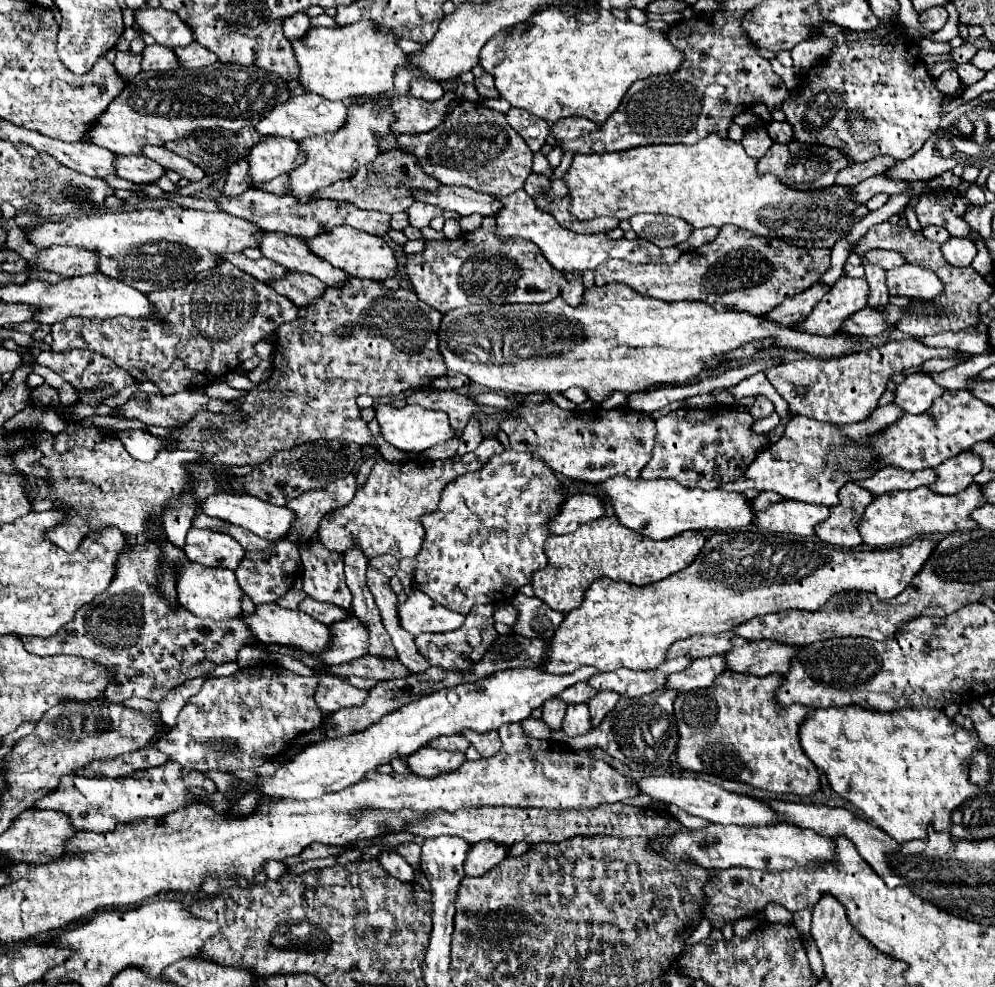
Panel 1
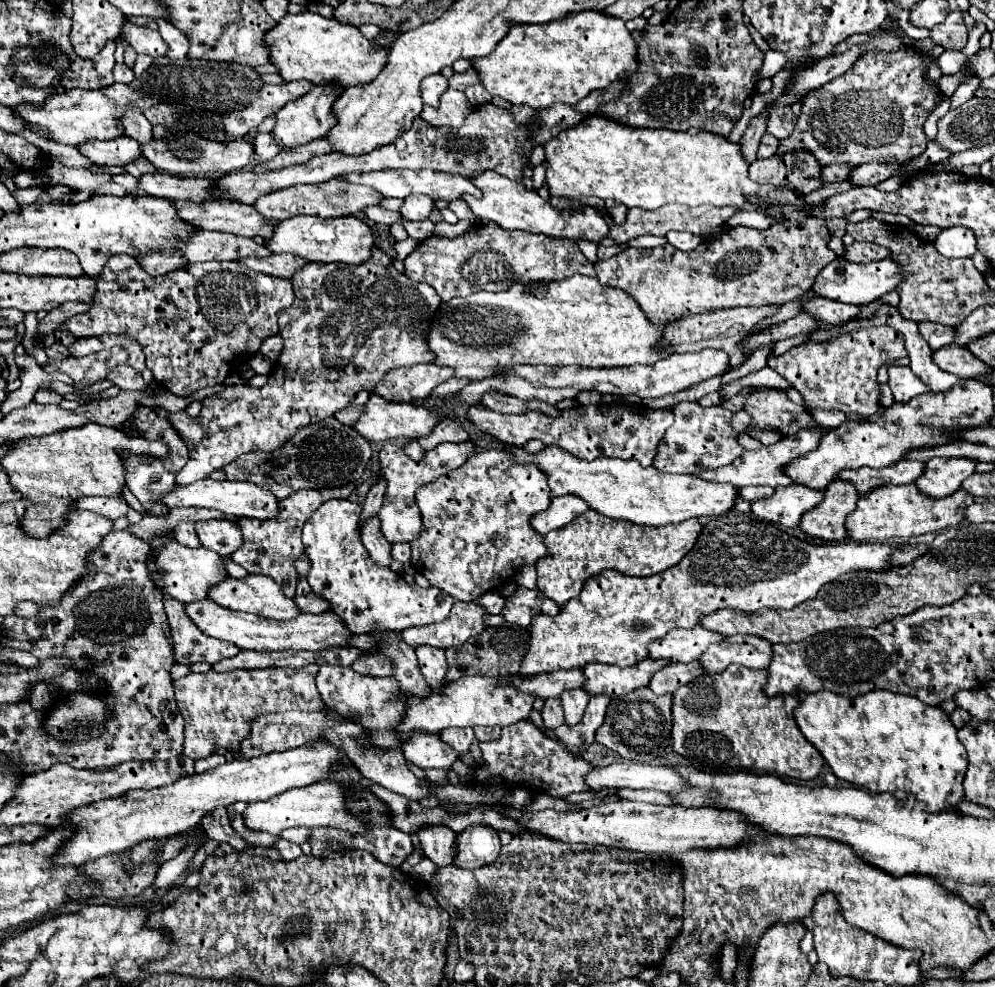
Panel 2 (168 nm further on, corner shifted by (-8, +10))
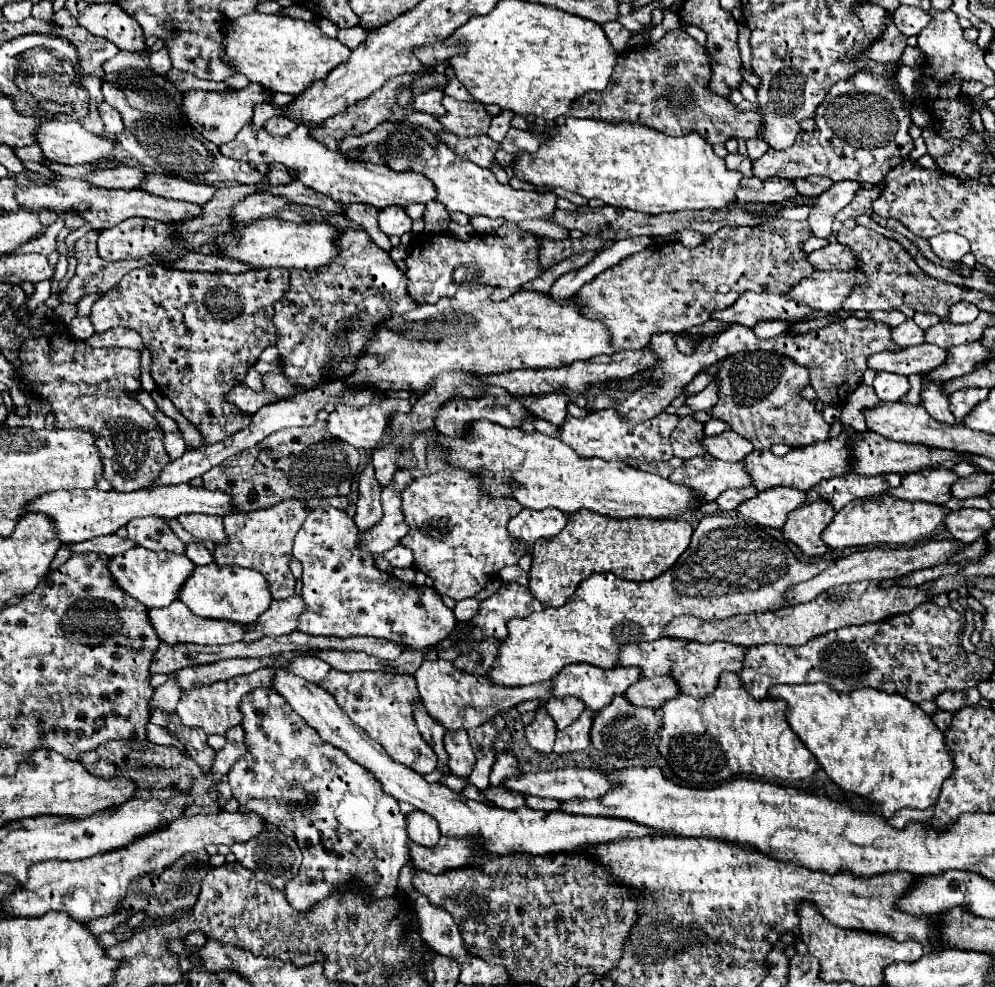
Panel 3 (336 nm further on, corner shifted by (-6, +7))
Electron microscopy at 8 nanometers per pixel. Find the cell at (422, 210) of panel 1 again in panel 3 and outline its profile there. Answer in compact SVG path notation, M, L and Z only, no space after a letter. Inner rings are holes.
M391 205L379 211L379 227L385 235L405 235L411 231L413 219L405 213L403 207Z

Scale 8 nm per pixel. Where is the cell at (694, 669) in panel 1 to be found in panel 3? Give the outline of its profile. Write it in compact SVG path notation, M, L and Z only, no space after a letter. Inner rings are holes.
M671 675L665 677L641 677L633 683L625 697L637 707L653 707L659 709L667 699L679 695L679 685Z

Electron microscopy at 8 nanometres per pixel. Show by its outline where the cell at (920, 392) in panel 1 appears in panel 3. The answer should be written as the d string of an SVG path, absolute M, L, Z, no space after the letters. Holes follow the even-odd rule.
M879 371L875 375L875 381L873 381L873 387L875 387L875 393L877 397L883 401L901 401L907 391L909 391L909 379L905 375L899 375L899 373L889 373L889 371Z

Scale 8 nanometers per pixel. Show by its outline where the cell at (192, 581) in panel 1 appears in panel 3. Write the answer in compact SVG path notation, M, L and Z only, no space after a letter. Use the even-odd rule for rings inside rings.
M133 547L131 551L115 555L111 559L109 571L125 593L133 595L137 601L141 601L145 607L151 609L151 607L167 607L173 601L177 601L181 587L187 583L189 575L193 575L195 567L197 565L189 557L173 551L151 551L145 547Z

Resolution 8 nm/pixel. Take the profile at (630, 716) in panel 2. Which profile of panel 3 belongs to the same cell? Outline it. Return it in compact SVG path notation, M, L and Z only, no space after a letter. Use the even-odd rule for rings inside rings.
M617 695L613 703L599 713L595 713L593 729L591 729L591 743L595 749L613 753L623 759L643 759L645 765L661 765L667 769L667 761L661 757L657 745L659 745L659 729L661 723L651 707L637 707L629 703L625 695Z

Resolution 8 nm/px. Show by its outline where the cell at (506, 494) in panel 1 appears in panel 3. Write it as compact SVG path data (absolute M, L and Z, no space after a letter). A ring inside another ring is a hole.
M445 469L433 475L425 475L415 479L403 493L403 515L405 523L409 523L411 531L401 539L401 545L409 547L415 555L415 567L433 579L433 587L439 595L449 595L455 601L475 597L487 581L499 575L499 571L507 565L517 565L517 561L531 551L521 539L515 539L507 531L507 523L523 511L523 505L507 495L507 497L493 497L483 493L481 489L481 475L467 471L467 469Z

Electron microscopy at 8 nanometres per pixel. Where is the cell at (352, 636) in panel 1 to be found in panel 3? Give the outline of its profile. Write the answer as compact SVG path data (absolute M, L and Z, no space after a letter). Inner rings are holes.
M177 601L169 607L163 609L149 609L149 619L159 635L161 641L165 643L199 643L199 645L227 645L227 643L237 643L247 635L247 625L235 623L235 621L225 621L225 619L207 619L193 615L191 609Z

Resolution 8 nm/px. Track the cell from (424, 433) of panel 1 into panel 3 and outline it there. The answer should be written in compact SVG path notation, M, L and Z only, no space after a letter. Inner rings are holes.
M385 399L379 405L365 405L361 409L339 403L335 413L329 415L327 431L357 449L377 449L391 427L391 415L395 411L409 413L409 409L411 403L407 399Z

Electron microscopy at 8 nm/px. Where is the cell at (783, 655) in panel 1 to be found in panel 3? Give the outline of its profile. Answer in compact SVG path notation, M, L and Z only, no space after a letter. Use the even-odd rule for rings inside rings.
M715 641L715 643L689 643L689 647L685 647L685 651L687 651L685 661L683 663L675 663L673 671L669 671L669 675L677 679L681 691L685 695L705 697L705 695L709 695L709 693L715 691L719 675L723 671L735 671L735 673L739 673L743 669L747 647L725 643L725 641Z

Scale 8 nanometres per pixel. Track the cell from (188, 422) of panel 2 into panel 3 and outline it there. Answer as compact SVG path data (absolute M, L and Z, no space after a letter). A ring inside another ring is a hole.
M145 265L131 269L117 283L117 287L107 291L93 303L91 323L95 327L95 333L103 333L117 325L135 329L143 337L143 343L151 353L151 377L155 379L157 389L167 395L181 411L181 415L195 425L205 445L213 445L249 425L251 415L241 413L235 405L227 405L223 397L235 385L243 383L243 377L255 365L263 349L275 345L275 327L271 321L273 303L285 293L285 287L289 287L289 271L281 269L263 269L233 275L181 269L169 271L165 267Z

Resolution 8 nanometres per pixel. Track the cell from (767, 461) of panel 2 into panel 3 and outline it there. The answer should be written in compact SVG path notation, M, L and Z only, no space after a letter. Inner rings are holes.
M711 455L685 461L681 467L677 467L677 471L673 471L669 481L689 485L707 501L715 501L727 489L753 485L745 463L729 463Z

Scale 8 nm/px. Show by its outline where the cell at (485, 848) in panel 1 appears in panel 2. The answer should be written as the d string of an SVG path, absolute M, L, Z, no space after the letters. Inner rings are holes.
M475 824L471 828L465 828L457 836L459 836L459 840L455 842L455 846L457 846L455 848L455 866L457 868L475 870L475 868L487 866L487 864L491 864L491 862L497 860L497 856L499 856L499 836L497 836L497 832L491 826Z

